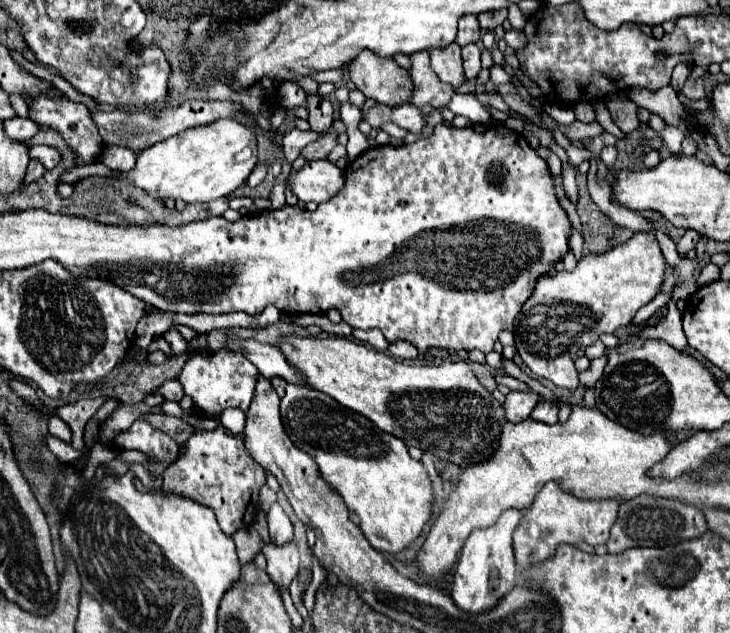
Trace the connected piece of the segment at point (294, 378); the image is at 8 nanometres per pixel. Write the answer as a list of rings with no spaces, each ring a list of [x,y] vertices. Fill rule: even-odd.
[[[231,338],[229,344],[227,344],[229,350],[235,350],[235,352],[243,352],[243,356],[247,356],[261,372],[261,376],[265,378],[283,378],[291,384],[301,384],[301,386],[309,386],[303,378],[303,372],[297,370],[297,366],[289,366],[289,360],[285,360],[283,352],[273,348],[273,346],[267,346],[267,344],[261,344],[257,340],[235,340]]]

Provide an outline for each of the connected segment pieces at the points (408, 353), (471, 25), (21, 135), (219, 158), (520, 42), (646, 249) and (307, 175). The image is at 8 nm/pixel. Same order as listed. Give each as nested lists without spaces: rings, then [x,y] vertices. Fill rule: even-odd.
[[[393,342],[389,346],[389,352],[395,356],[395,358],[401,358],[401,360],[415,360],[415,346],[409,344],[409,342]]]
[[[463,16],[459,20],[459,34],[457,34],[457,44],[463,48],[465,44],[479,42],[481,38],[481,28],[477,24],[477,16]]]
[[[15,116],[15,120],[3,120],[3,124],[5,124],[5,134],[9,136],[9,138],[13,138],[13,140],[29,140],[31,136],[35,136],[37,134],[37,130],[39,130],[39,126],[33,122],[33,120],[29,120],[29,118],[19,118],[19,116]]]
[[[221,118],[221,120],[215,120],[213,124],[207,124],[201,128],[189,128],[185,132],[179,132],[177,136],[167,138],[165,142],[157,142],[151,148],[141,150],[137,154],[135,168],[129,172],[110,170],[103,163],[95,162],[87,166],[70,169],[62,175],[61,182],[71,184],[89,176],[115,177],[145,190],[153,198],[159,198],[159,200],[173,198],[173,200],[183,200],[187,204],[193,204],[193,202],[211,202],[211,200],[229,196],[241,184],[247,182],[247,176],[251,174],[255,164],[257,164],[257,142],[255,142],[253,132],[235,118]]]
[[[514,28],[506,31],[504,40],[506,41],[507,45],[514,50],[522,48],[527,42],[524,32]]]
[[[637,232],[629,242],[607,254],[583,256],[573,272],[541,276],[515,320],[513,334],[519,356],[539,378],[551,380],[569,392],[577,390],[579,372],[573,362],[585,352],[581,338],[595,338],[593,334],[599,332],[613,334],[617,328],[627,326],[635,312],[661,292],[663,278],[665,258],[653,232]]]
[[[317,160],[303,166],[303,170],[293,172],[289,176],[291,188],[295,196],[303,202],[315,202],[321,204],[325,200],[331,200],[337,196],[337,192],[345,184],[343,170],[339,170],[329,160]]]

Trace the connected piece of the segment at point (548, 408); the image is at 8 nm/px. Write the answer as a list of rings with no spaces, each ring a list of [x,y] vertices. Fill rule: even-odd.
[[[541,400],[533,412],[531,412],[531,418],[537,420],[537,422],[545,422],[545,424],[555,424],[557,422],[557,412],[559,412],[559,406],[547,402],[547,400]]]

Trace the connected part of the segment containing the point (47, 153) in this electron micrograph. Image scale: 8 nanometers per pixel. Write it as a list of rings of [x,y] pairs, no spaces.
[[[33,146],[29,158],[31,158],[31,160],[41,160],[41,164],[43,164],[45,170],[53,170],[53,168],[57,166],[57,162],[59,162],[61,156],[59,156],[59,152],[57,152],[55,148],[51,148],[51,146]]]

